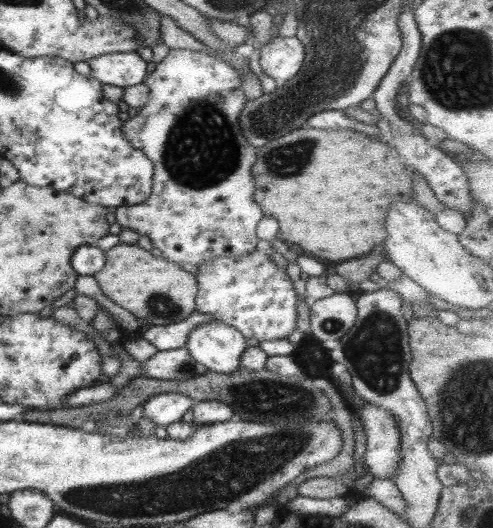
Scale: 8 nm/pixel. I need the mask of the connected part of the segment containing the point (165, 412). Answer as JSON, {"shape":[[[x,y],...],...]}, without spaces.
{"shape":[[[161,393],[142,402],[143,418],[149,418],[155,426],[164,426],[179,421],[194,401],[177,393]]]}

